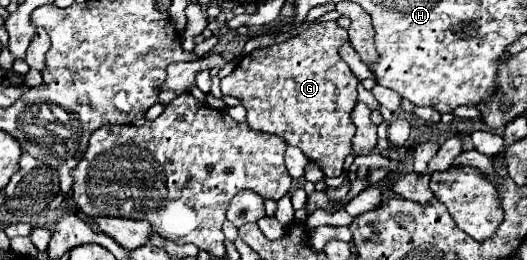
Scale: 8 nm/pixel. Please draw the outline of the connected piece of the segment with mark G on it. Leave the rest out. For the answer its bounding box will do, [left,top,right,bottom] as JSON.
[221,21,359,177]

